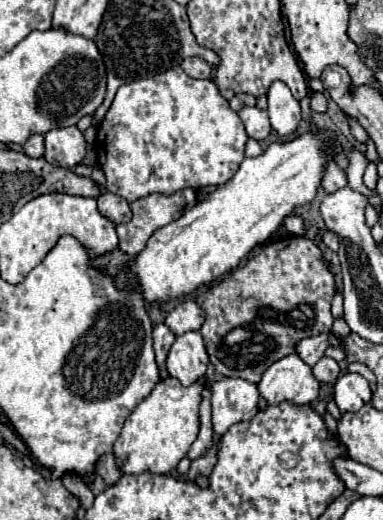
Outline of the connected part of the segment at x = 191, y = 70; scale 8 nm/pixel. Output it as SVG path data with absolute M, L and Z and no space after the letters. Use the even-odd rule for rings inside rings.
M187 58L187 60L183 60L181 68L191 78L211 78L211 66L205 60L201 60L201 58Z

